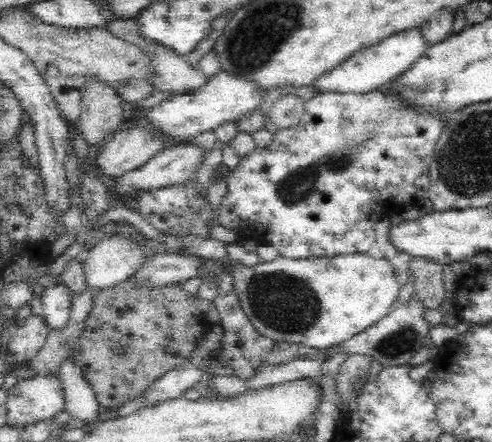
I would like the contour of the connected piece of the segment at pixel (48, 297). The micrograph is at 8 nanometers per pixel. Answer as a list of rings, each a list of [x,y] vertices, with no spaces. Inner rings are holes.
[[[52,286],[42,291],[40,296],[45,323],[49,328],[57,329],[66,324],[71,303],[71,294],[63,286]]]

